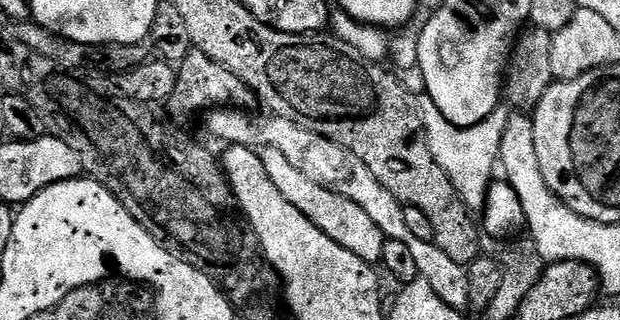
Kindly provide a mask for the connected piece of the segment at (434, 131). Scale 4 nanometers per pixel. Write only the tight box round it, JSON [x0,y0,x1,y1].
[417,94,508,213]

